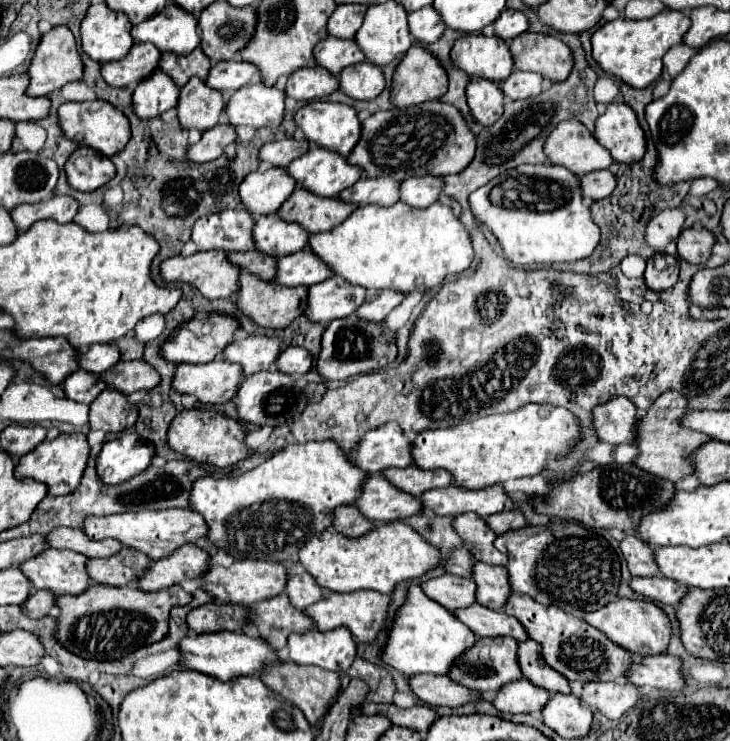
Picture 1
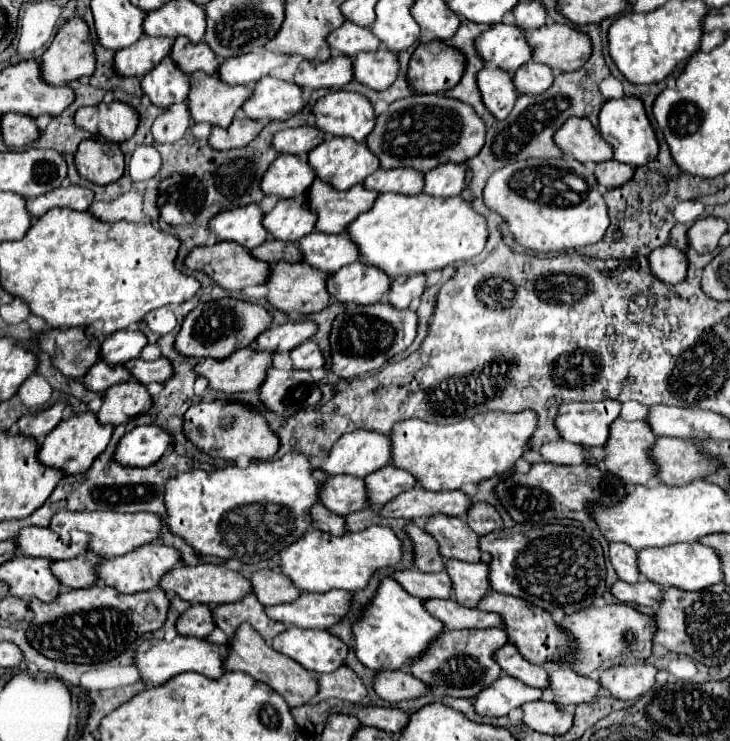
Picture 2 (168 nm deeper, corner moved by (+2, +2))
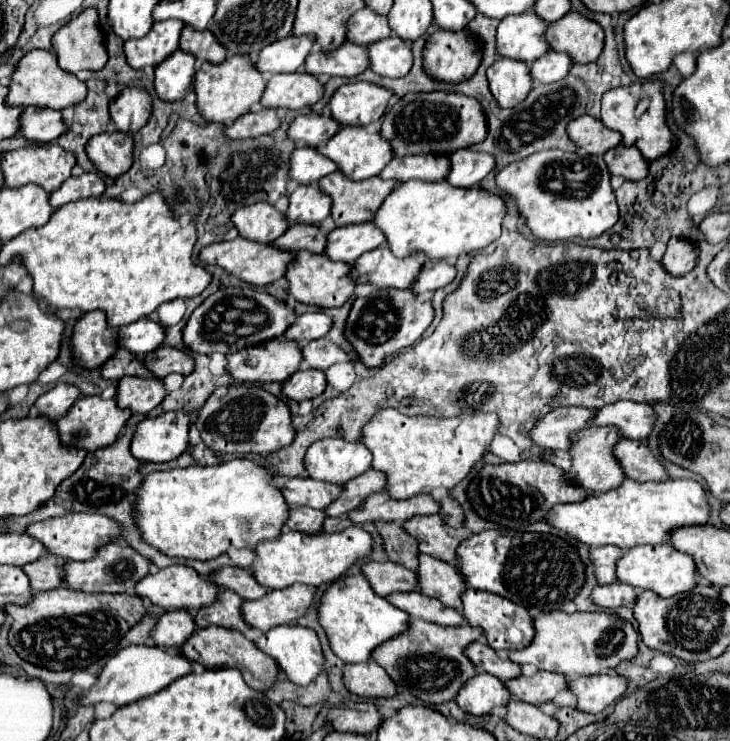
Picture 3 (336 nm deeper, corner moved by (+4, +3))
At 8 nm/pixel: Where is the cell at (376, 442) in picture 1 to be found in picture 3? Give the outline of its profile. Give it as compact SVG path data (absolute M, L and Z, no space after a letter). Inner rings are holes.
M328 437L310 445L304 463L312 479L346 485L348 479L370 469L372 455L362 441Z

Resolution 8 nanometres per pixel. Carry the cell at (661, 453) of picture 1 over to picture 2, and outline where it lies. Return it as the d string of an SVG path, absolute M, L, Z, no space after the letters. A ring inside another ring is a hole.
M622 418L610 424L610 434L604 444L604 466L606 466L606 472L614 474L626 484L646 484L648 478L656 476L656 466L648 456L648 450L656 438L652 436L652 430L646 424L648 424L646 420L626 422Z

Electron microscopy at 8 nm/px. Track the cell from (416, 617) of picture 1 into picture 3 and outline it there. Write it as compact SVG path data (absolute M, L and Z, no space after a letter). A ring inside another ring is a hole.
M352 575L330 585L322 597L322 603L318 605L318 619L328 633L334 653L346 663L362 663L372 659L374 647L406 631L412 617L406 615L406 611L394 607L386 597L380 597L364 575Z

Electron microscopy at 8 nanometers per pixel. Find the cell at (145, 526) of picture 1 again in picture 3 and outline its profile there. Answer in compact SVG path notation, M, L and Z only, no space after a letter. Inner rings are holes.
M68 513L62 517L46 519L40 523L28 525L26 533L48 547L52 555L70 559L70 561L86 561L92 559L98 549L114 539L120 537L120 523L114 519L106 519L104 515L90 515L90 513Z

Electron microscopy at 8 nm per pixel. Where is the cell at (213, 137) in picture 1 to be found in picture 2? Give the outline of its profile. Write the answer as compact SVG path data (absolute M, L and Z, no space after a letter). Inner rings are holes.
M236 116L228 128L214 128L210 136L210 146L218 150L230 150L240 148L248 142L252 142L260 132L264 124L258 120L252 120L248 116Z

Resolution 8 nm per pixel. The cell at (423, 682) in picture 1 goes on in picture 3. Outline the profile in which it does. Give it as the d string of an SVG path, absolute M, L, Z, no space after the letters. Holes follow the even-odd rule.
M374 661L354 663L354 665L348 663L344 667L344 683L354 695L368 697L368 699L374 699L374 697L390 699L398 691L396 683Z

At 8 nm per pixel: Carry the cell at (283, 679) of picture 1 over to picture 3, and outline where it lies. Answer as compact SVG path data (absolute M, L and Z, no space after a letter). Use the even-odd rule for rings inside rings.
M224 627L198 629L184 643L184 647L180 647L180 651L188 659L192 659L196 663L202 663L206 669L218 669L218 667L234 667L234 669L238 669L242 673L244 681L250 687L254 687L256 691L270 689L282 675L278 671L274 659L270 659L270 655L264 655L262 651L258 651L258 647L254 647L254 641L248 641L240 631L234 631L234 629L224 629Z

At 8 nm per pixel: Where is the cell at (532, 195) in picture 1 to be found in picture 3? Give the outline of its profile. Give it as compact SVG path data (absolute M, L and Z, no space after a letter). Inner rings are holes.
M538 151L520 159L516 163L506 165L496 175L496 187L514 199L520 217L526 219L526 227L540 241L570 241L570 239L594 239L608 231L618 221L618 205L610 187L610 173L600 155L588 155L582 151L566 153L566 151Z

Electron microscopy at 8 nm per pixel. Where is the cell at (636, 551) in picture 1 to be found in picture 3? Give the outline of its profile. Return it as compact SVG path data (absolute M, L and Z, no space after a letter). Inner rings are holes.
M598 547L598 549L592 549L590 551L590 559L596 567L596 577L602 585L608 585L608 583L614 583L618 577L614 575L614 567L618 563L618 559L624 555L622 549L618 547Z

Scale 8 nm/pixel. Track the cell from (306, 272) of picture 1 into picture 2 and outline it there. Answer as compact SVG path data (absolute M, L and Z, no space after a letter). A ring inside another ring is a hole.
M312 232L300 238L298 244L304 252L304 260L328 274L338 272L342 266L348 266L360 258L358 246L346 234Z

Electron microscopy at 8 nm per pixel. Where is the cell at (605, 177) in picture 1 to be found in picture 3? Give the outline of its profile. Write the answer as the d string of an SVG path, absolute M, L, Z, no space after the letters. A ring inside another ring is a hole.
M624 147L624 151L610 149L604 161L612 175L622 175L628 181L640 181L648 173L648 163L636 147Z

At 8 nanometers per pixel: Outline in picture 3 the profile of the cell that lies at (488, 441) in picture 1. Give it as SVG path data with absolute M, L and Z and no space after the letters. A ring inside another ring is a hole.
M394 409L378 411L364 427L362 443L372 451L372 467L388 475L386 491L394 499L416 495L440 496L440 489L456 487L482 463L490 441L498 433L498 415L470 411L458 417L408 417Z

